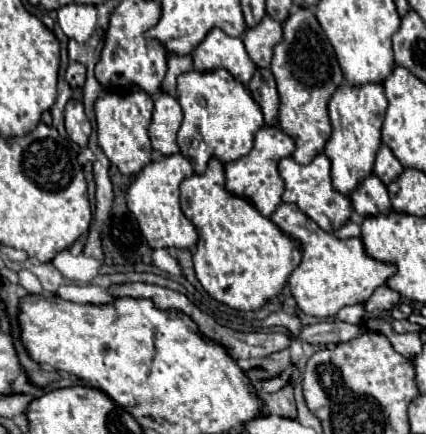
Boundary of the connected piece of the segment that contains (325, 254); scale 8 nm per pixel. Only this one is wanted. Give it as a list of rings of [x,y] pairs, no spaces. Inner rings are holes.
[[[281,203],[269,219],[301,247],[303,259],[289,277],[289,289],[297,301],[297,307],[311,317],[335,317],[335,313],[345,305],[365,303],[371,293],[379,285],[385,285],[395,273],[395,265],[371,259],[365,253],[361,239],[339,239],[333,233],[323,231],[313,219],[291,203]]]

